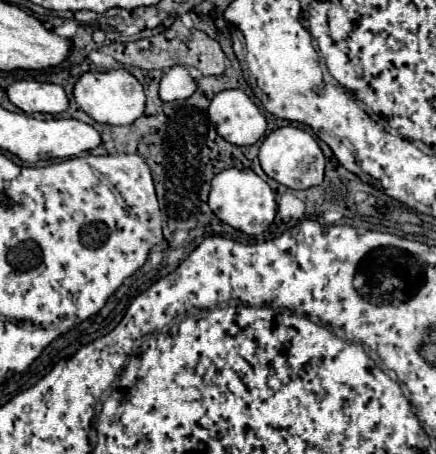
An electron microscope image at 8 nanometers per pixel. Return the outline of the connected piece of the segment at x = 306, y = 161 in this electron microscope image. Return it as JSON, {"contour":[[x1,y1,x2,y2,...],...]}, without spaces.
{"contour":[[281,127,271,131,261,143,259,163,267,173,267,177,275,179,277,183,289,189,309,189,323,181,323,169,325,169,323,151,319,149,315,137,311,137,307,131,299,127]]}

